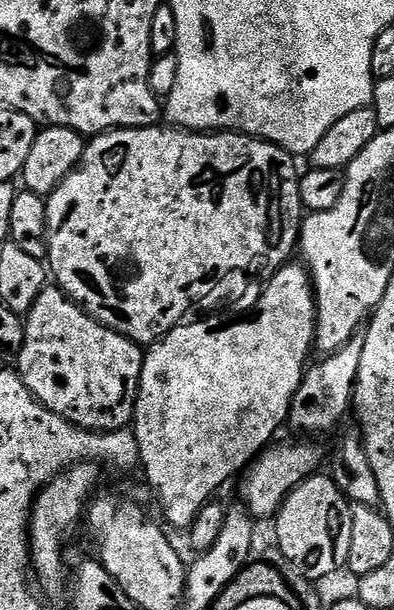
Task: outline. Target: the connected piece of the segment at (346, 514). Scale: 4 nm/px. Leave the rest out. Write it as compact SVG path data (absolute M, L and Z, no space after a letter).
M316 474L302 480L287 495L274 517L278 548L301 574L314 582L321 582L338 568L346 569L349 538L353 538L352 507L343 491L331 481L330 475Z

